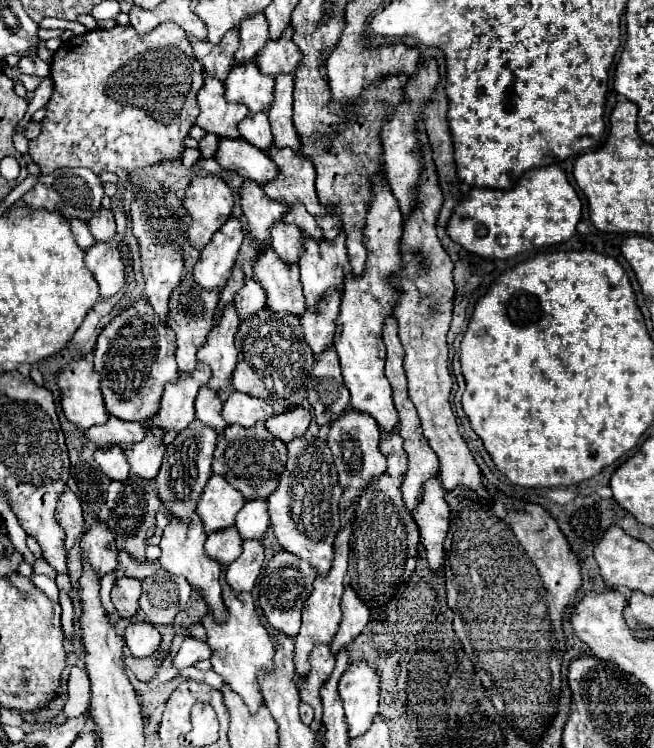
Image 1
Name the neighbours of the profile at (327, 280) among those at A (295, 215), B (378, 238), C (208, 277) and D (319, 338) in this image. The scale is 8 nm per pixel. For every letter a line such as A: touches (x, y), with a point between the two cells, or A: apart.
A: touches (311, 236)
B: touches (344, 281)
C: apart
D: touches (317, 304)

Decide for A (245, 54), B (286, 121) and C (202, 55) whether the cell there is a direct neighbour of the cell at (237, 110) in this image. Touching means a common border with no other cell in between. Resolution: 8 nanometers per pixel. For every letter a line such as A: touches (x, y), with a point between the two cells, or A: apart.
A: apart
B: apart
C: touches (215, 76)

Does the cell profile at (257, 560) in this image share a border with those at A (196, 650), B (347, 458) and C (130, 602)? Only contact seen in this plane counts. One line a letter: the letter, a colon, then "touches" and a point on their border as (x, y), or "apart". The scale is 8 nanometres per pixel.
A: apart
B: apart
C: apart

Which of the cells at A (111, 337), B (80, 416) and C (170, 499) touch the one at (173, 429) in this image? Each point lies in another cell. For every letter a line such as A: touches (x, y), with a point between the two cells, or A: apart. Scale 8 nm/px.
A: touches (162, 394)
B: apart
C: touches (180, 431)

